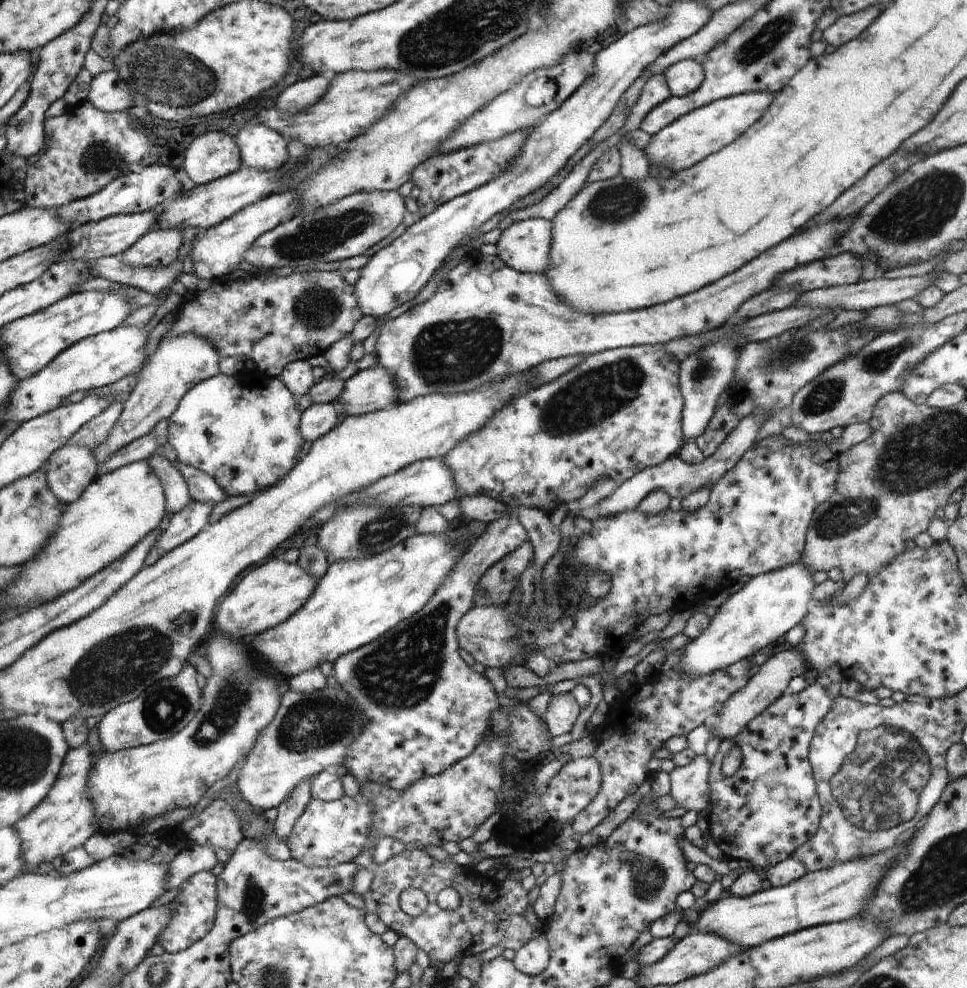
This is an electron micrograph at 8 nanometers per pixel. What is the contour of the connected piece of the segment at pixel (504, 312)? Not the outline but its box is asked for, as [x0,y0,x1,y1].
[372,217,853,403]

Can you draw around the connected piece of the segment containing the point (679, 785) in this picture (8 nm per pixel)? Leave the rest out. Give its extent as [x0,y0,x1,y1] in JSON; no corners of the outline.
[669,756,711,813]

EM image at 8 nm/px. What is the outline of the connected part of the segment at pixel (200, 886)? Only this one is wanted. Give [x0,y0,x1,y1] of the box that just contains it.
[157,871,217,953]

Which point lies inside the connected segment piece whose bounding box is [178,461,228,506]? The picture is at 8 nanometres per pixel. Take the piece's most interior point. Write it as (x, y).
(202, 487)

